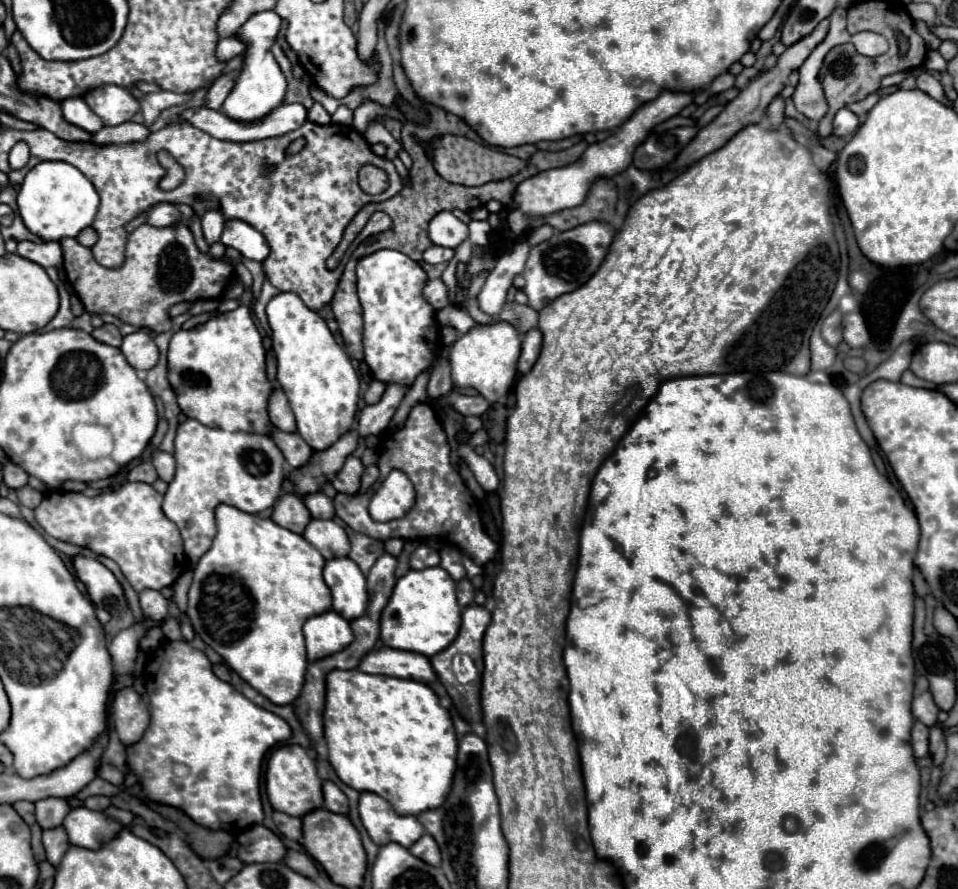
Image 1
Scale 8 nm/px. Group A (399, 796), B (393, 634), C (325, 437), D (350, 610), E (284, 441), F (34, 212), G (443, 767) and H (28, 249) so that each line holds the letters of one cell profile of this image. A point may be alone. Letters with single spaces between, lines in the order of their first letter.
A G
B
C
D
E
F
H

